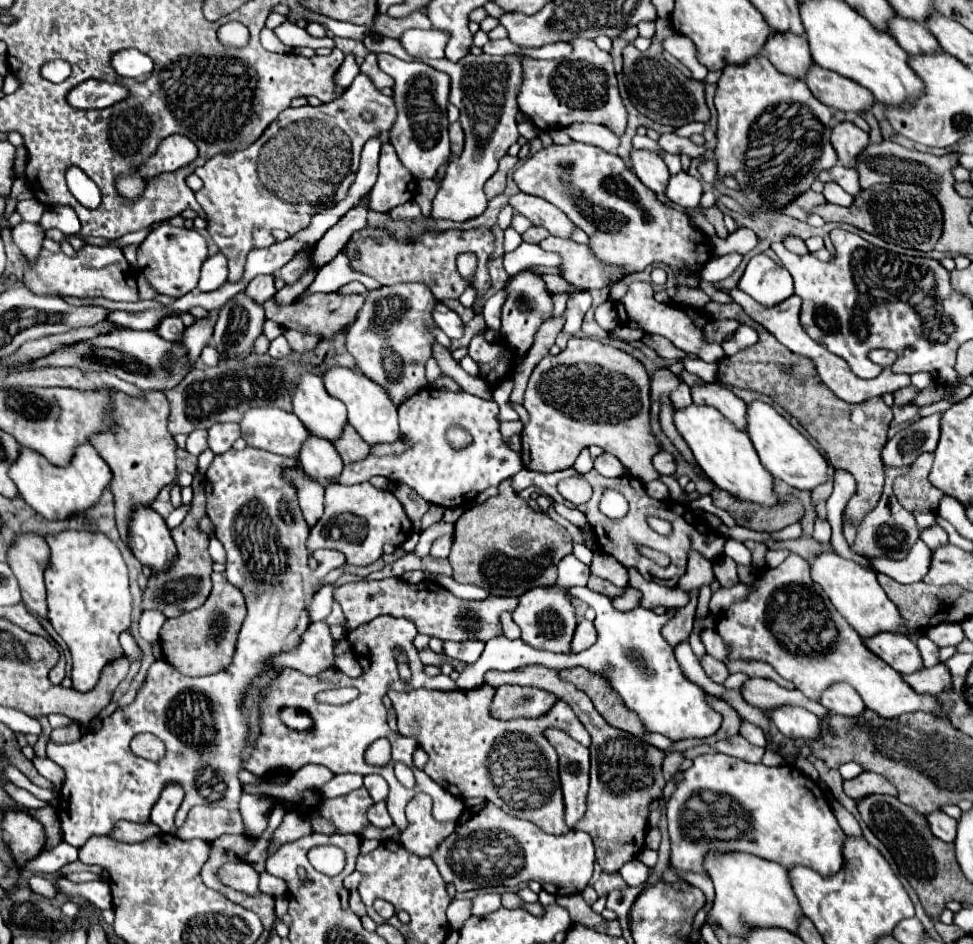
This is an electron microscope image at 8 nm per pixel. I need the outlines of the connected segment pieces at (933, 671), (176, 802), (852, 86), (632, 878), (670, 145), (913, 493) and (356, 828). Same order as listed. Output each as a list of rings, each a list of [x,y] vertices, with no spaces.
[[[940,662],[940,664],[932,666],[932,668],[914,672],[914,674],[906,674],[902,678],[906,682],[910,682],[910,686],[914,690],[928,692],[928,694],[946,692],[950,688],[950,682],[952,682],[952,674],[950,674],[950,670],[948,670],[948,666],[944,662]]]
[[[176,786],[176,788],[166,788],[160,796],[160,800],[154,804],[152,808],[152,814],[150,814],[150,822],[158,824],[162,828],[162,832],[168,832],[168,834],[176,834],[176,826],[174,826],[174,814],[182,802],[182,788]]]
[[[816,64],[806,74],[806,84],[812,94],[832,110],[862,114],[868,112],[874,104],[874,96],[866,88]]]
[[[630,860],[630,862],[626,862],[622,868],[620,868],[620,876],[626,880],[626,884],[628,886],[640,886],[640,884],[644,884],[646,880],[648,880],[648,876],[650,876],[650,866],[646,866],[644,862],[640,862],[640,860]]]
[[[670,134],[670,140],[664,142],[664,148],[674,154],[688,154],[692,158],[702,158],[704,146],[696,146],[690,142],[690,138],[680,138],[676,134]]]
[[[924,452],[912,464],[910,472],[894,482],[894,494],[908,512],[936,512],[938,502],[944,496],[928,480],[934,452]]]
[[[362,786],[346,796],[322,800],[318,808],[320,808],[320,814],[328,822],[332,822],[340,834],[360,834],[370,824],[370,820],[366,818],[366,812],[372,804],[374,802],[368,790]]]

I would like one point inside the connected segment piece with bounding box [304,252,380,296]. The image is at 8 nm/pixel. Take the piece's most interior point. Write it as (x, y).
(329, 278)

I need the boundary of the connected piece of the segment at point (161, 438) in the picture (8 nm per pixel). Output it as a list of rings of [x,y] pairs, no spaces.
[[[160,390],[146,392],[144,398],[130,398],[124,392],[112,394],[114,420],[118,430],[96,434],[90,444],[112,470],[110,490],[116,502],[116,522],[122,542],[128,544],[130,516],[138,506],[150,506],[158,492],[176,478],[176,440],[168,432],[168,400]]]

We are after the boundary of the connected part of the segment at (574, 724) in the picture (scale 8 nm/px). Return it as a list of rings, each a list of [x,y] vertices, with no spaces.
[[[480,686],[476,690],[454,690],[454,692],[438,692],[438,690],[412,690],[412,692],[390,692],[388,694],[396,716],[398,716],[398,730],[402,736],[414,738],[424,752],[430,756],[428,764],[424,766],[424,772],[438,782],[442,788],[446,788],[456,798],[470,798],[480,796],[498,808],[502,808],[506,814],[524,818],[540,826],[544,832],[562,836],[570,828],[564,824],[566,818],[566,806],[562,802],[562,788],[558,782],[558,754],[546,740],[544,732],[548,728],[558,728],[566,734],[570,734],[585,747],[590,746],[590,734],[578,720],[578,716],[566,706],[566,702],[556,702],[554,708],[542,716],[542,718],[516,718],[516,720],[494,720],[490,716],[490,700],[494,696],[492,686]]]

